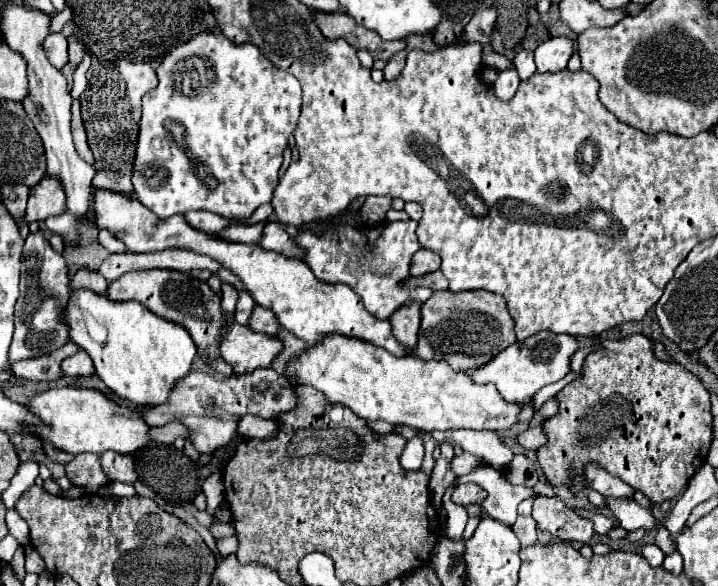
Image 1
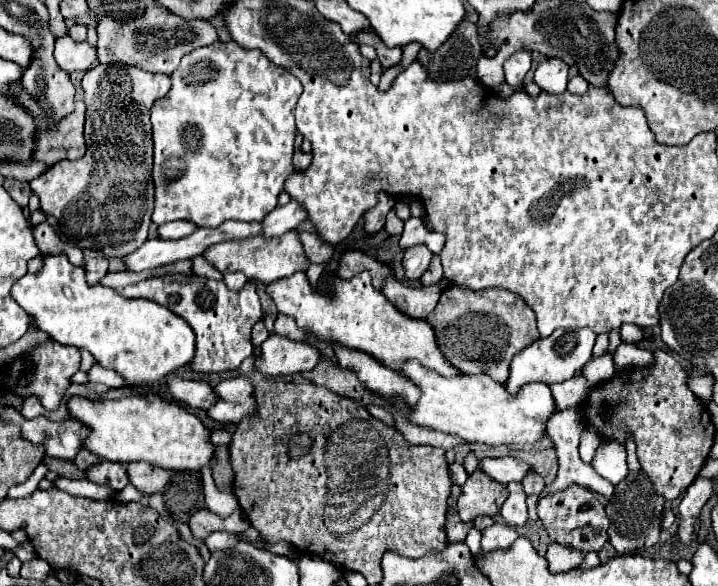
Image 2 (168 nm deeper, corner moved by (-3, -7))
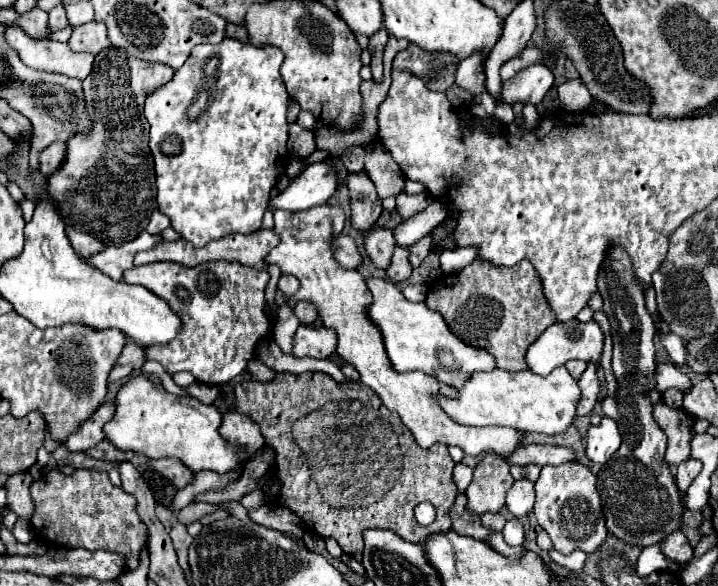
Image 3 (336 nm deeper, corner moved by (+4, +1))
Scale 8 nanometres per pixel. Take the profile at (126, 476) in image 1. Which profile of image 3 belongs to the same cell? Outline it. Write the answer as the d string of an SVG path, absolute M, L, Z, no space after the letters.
M175 458L157 460L157 472L161 472L161 476L173 480L177 488L185 488L187 484L191 484L191 480L195 476L187 466L181 464L181 460L175 460Z

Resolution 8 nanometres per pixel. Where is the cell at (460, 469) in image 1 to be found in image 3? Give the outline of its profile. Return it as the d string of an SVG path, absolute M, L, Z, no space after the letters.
M525 446L519 448L519 452L513 452L507 458L509 464L537 464L537 466L559 466L559 464L567 464L567 462L577 462L577 454L571 448L563 448L563 446Z

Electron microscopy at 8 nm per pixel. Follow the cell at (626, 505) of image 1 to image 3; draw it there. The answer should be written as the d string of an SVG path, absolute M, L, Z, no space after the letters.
M589 362L587 370L581 374L581 402L579 402L579 416L585 416L587 412L593 410L593 406L599 400L599 392L601 392L601 378L599 378L599 368Z

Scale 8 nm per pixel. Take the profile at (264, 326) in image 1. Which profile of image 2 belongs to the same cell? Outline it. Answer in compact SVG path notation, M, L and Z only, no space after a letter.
M278 314L276 322L274 322L274 334L284 336L288 340L304 340L306 338L306 334L296 326L296 322L284 314Z

